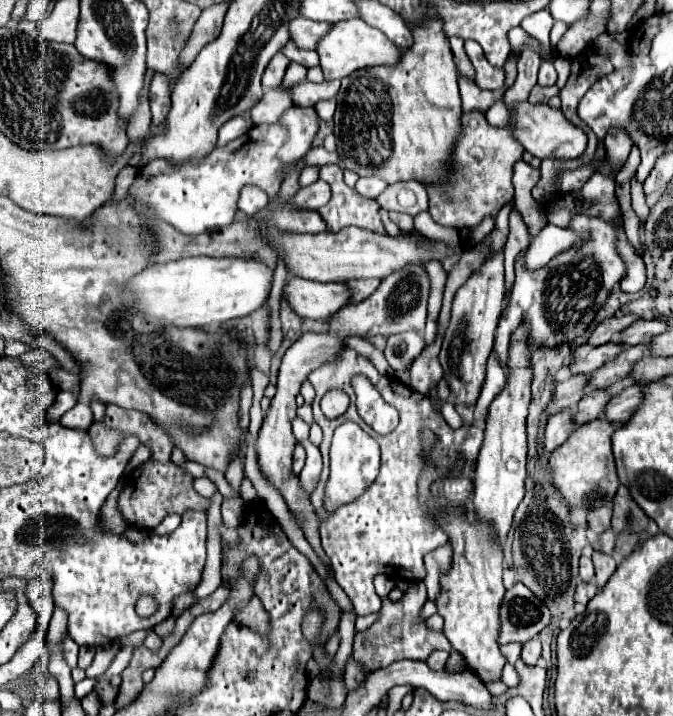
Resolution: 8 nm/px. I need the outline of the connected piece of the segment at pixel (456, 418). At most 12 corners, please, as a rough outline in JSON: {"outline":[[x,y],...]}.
{"outline":[[442,403],[440,413],[452,429],[464,425],[452,403]]}

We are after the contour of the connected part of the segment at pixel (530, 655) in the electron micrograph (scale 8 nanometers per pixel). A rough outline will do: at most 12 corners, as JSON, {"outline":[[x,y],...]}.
{"outline":[[534,637],[522,647],[526,665],[536,665],[542,653],[540,639]]}

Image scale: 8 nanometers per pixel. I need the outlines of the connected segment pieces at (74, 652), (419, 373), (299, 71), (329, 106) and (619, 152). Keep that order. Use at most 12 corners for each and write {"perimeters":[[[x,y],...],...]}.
{"perimeters":[[[68,637],[62,641],[68,667],[76,667],[78,645]],[[442,335],[422,351],[410,369],[410,387],[428,395],[442,379],[438,363]],[[290,63],[280,87],[292,87],[306,81],[306,69]],[[336,99],[320,101],[314,105],[322,121],[332,119]],[[618,129],[606,135],[606,159],[620,167],[632,149],[630,137]]]}

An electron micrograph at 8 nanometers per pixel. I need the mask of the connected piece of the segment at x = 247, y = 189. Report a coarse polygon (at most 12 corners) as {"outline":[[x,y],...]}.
{"outline":[[254,185],[242,187],[238,209],[254,215],[268,195]]}

